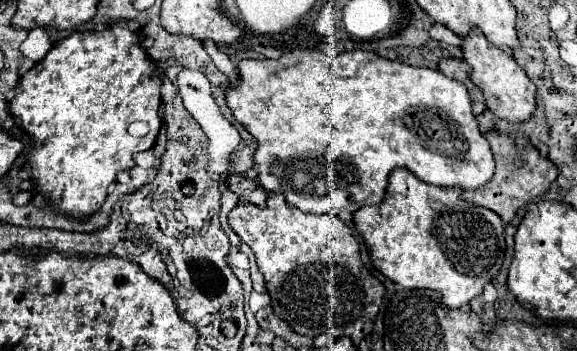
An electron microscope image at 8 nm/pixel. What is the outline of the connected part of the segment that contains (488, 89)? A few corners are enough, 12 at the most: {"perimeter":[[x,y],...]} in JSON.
{"perimeter":[[474,29],[462,59],[486,107],[528,121],[536,85],[512,55]]}

